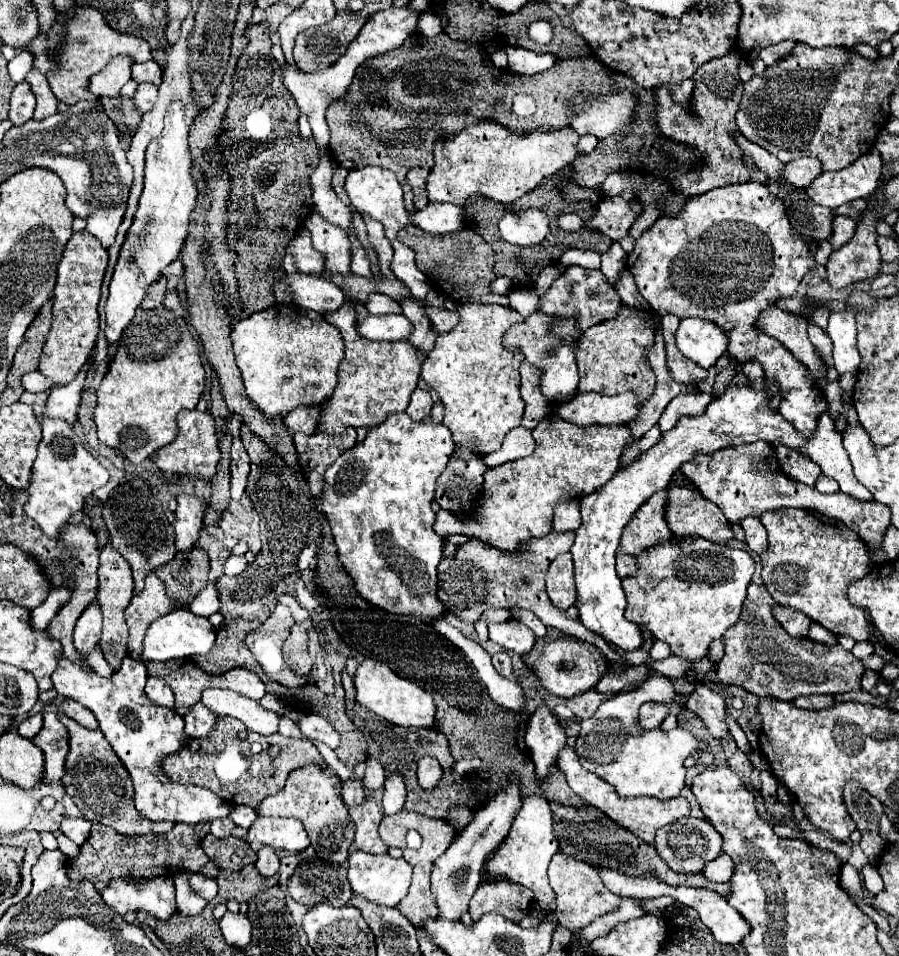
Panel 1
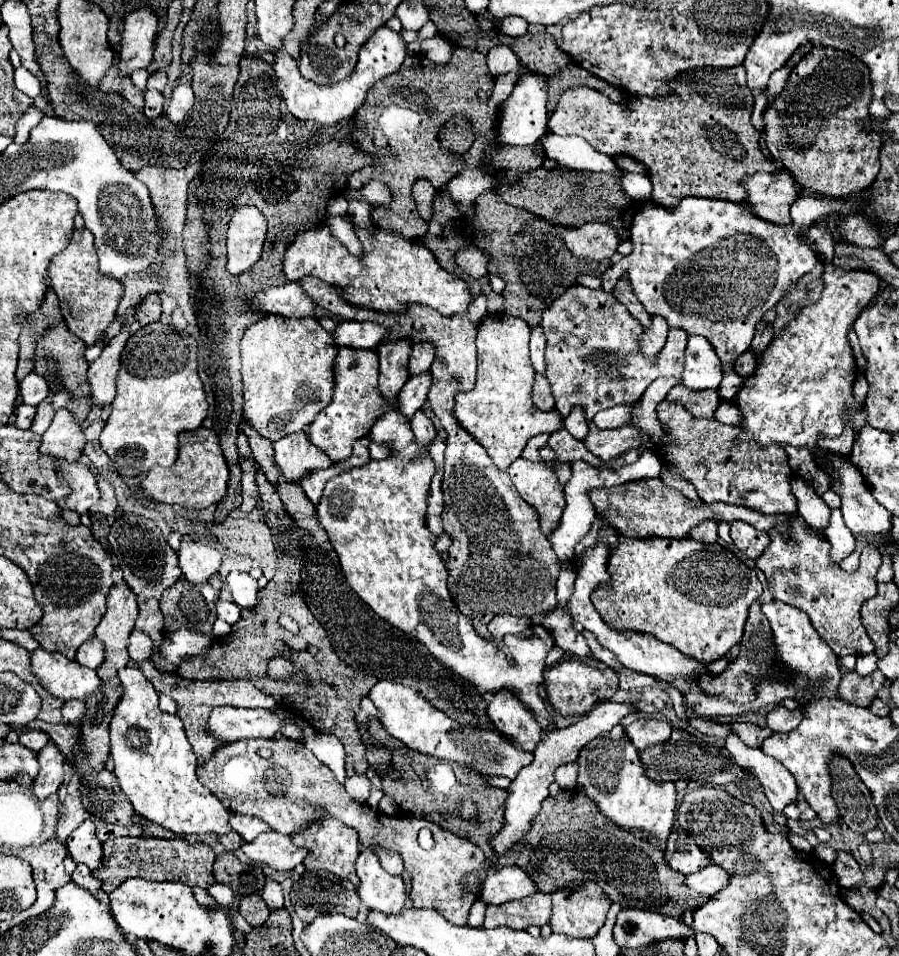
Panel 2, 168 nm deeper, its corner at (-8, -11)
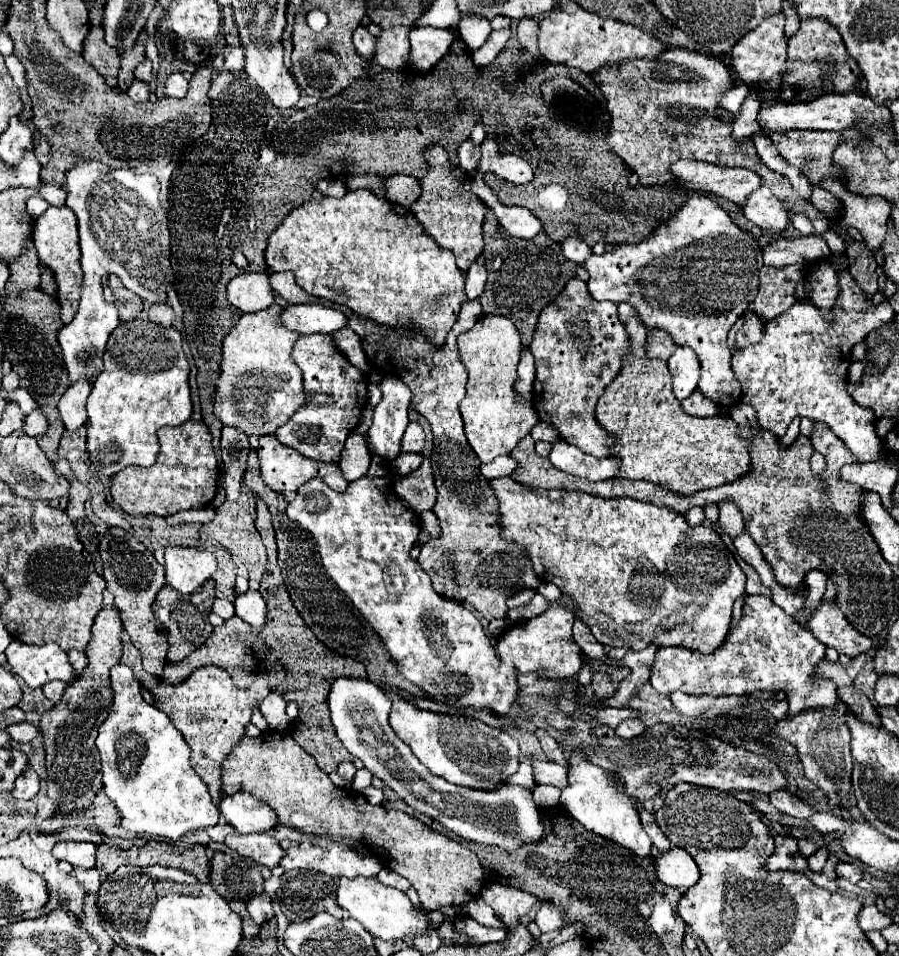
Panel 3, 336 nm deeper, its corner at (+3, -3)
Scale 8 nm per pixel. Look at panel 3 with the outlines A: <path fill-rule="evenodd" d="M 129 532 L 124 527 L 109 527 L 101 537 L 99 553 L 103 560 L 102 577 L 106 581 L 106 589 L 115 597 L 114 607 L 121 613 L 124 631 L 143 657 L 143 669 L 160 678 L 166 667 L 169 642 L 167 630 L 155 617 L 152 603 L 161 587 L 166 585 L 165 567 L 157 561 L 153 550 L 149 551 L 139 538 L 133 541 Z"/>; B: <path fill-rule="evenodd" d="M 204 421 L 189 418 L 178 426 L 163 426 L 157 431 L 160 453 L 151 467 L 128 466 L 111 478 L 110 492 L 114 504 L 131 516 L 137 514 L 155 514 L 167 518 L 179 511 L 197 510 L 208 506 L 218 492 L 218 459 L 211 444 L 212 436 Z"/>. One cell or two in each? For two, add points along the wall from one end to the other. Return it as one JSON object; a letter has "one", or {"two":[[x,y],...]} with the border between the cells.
{"A":"one","B":"one"}

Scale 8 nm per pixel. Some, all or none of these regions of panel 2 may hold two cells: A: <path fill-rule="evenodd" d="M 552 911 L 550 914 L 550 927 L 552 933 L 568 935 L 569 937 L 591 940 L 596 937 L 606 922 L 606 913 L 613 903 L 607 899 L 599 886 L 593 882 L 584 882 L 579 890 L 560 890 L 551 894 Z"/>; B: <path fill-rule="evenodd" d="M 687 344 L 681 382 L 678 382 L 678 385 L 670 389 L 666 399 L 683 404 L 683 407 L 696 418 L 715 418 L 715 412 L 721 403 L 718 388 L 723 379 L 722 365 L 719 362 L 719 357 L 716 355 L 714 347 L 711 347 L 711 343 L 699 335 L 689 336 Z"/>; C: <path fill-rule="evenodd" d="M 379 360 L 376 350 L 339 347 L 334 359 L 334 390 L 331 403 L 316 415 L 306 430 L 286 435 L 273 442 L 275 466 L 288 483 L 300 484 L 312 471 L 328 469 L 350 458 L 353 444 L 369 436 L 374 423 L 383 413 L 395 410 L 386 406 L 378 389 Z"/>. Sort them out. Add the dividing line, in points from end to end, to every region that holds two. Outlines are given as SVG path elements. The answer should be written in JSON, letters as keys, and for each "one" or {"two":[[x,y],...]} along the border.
{"A":"one","B":{"two":[[680,382],[688,389],[694,391],[709,388],[717,390]]},"C":{"two":[[305,430],[306,437],[335,463]]}}

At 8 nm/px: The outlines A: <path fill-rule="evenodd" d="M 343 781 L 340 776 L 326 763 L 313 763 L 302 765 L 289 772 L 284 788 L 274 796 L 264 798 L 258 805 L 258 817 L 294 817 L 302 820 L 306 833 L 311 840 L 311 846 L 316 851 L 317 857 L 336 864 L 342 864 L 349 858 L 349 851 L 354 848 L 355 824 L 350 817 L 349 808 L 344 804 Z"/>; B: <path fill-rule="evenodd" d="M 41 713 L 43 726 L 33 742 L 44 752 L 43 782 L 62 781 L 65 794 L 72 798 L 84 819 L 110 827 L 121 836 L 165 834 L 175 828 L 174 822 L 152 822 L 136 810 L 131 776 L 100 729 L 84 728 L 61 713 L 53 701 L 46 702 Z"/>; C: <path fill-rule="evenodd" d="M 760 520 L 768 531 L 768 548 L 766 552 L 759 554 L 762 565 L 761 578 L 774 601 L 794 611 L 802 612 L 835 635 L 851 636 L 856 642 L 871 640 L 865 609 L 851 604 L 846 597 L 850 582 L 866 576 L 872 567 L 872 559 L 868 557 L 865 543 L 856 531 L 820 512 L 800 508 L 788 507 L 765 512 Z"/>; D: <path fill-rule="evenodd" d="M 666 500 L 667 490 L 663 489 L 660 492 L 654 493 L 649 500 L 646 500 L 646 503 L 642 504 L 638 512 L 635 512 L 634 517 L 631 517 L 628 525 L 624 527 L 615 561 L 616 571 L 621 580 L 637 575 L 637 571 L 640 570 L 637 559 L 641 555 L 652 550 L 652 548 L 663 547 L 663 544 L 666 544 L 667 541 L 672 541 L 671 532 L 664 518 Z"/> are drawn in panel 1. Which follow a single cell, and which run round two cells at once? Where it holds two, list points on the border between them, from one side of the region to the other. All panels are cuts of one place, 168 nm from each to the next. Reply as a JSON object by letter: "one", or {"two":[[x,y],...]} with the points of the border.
{"A":"one","B":{"two":[[60,712],[59,719],[67,730],[69,744],[61,780]]},"C":"one","D":"one"}

